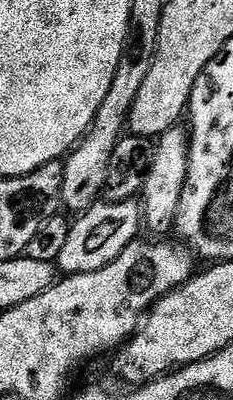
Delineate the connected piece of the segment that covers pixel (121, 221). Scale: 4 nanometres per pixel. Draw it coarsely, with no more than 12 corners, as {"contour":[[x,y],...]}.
{"contour":[[100,201],[69,226],[58,270],[105,269],[140,238],[140,204]]}

